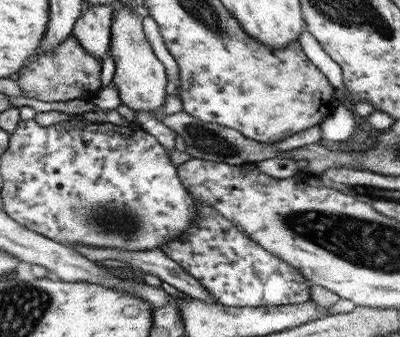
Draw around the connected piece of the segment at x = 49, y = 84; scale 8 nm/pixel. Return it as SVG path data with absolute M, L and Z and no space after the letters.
M70 34L55 49L35 56L18 72L17 84L26 98L40 101L70 101L74 99L91 100L102 89L100 70L102 61L91 54Z

